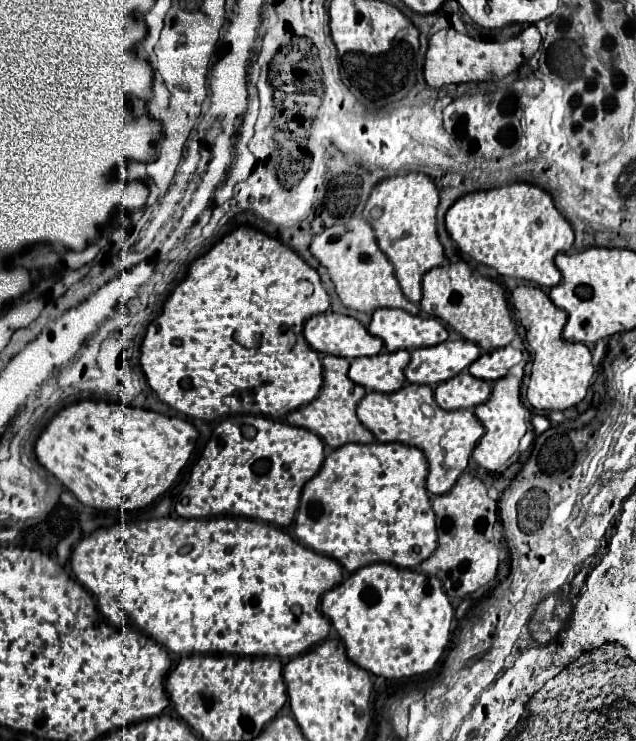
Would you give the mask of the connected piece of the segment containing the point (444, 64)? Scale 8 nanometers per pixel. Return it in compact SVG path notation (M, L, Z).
M529 26L519 36L507 42L485 42L473 40L467 34L459 34L453 28L439 30L429 40L429 50L425 56L425 82L431 88L441 88L445 84L465 84L465 82L487 82L501 80L515 72L523 62L527 62L541 46L541 36L535 26Z

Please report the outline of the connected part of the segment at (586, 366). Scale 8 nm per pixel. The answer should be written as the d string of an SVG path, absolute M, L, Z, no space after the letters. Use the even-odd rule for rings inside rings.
M517 286L513 290L513 304L521 314L521 326L525 328L525 338L535 352L533 370L527 388L527 400L537 410L567 410L577 406L589 388L591 376L595 372L591 364L591 350L585 344L571 344L561 338L567 312L557 308L551 298L535 286Z

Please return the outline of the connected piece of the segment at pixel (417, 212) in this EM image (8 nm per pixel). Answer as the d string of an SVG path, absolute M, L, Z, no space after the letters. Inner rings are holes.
M411 172L411 174L395 176L395 178L389 178L377 184L363 212L365 220L375 230L379 248L385 252L389 262L395 266L395 276L399 280L403 294L415 304L419 304L423 296L421 294L423 274L445 262L443 246L437 238L437 228L435 228L437 204L439 204L439 194L433 182L429 180L429 176ZM373 208L381 208L383 214L379 218L371 218L369 212Z

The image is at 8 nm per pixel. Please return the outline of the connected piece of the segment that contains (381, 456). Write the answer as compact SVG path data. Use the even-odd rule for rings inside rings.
M345 444L333 450L301 494L295 516L299 542L335 558L347 572L373 562L413 568L437 548L437 524L425 488L429 464L419 448L405 444Z

